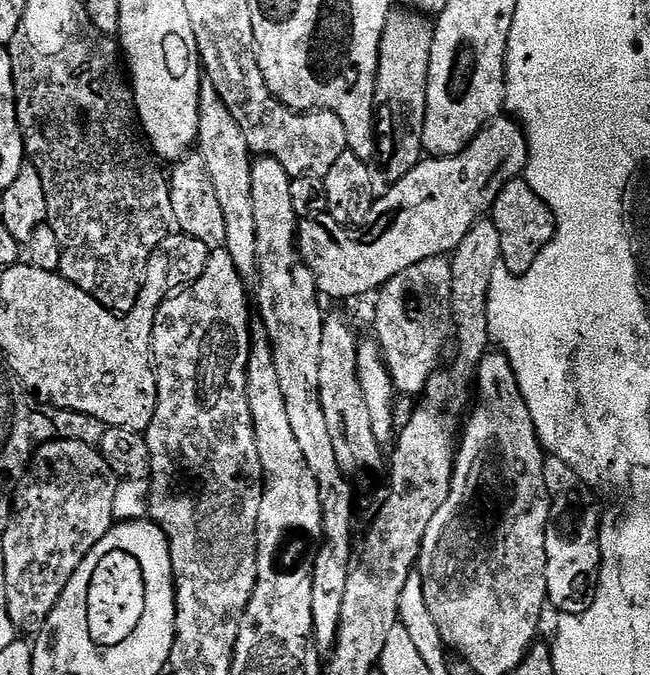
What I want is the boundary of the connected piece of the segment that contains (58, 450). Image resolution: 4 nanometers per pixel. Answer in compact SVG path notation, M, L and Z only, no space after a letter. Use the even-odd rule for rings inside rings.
M59 438L50 439L47 443L43 443L37 448L30 463L30 482L31 478L32 485L28 489L25 487L22 492L22 498L15 501L14 507L16 507L16 513L13 514L12 521L9 522L8 529L4 532L4 560L2 560L2 566L6 570L7 619L12 619L20 628L32 628L32 630L36 630L46 622L46 618L54 610L58 598L62 598L62 590L66 590L66 582L70 582L74 570L78 570L78 566L86 558L86 554L90 554L92 547L114 527L114 494L116 493L118 480L112 468L106 462L106 458L100 453L97 445Z

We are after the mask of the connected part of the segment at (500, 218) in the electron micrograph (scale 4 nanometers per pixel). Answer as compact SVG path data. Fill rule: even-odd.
M524 178L511 180L503 188L496 201L492 203L490 218L498 226L503 263L508 266L520 264L521 269L529 268L536 261L540 251L552 241L552 235L556 233L556 217L550 205Z

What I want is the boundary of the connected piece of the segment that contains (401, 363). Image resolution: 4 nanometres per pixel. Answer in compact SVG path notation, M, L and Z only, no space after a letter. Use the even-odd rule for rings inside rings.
M447 255L430 256L412 266L406 266L397 276L391 276L379 289L376 300L376 336L375 339L388 369L392 374L395 391L423 393L426 382L437 368L441 367L440 355L444 352L448 340L454 336L452 318L452 262Z

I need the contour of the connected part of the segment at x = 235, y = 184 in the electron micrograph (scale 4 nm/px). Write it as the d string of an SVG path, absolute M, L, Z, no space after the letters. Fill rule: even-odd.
M208 82L200 85L200 134L198 152L204 157L206 170L214 182L222 214L226 214L226 251L234 258L240 275L255 277L258 272L256 251L258 250L258 230L254 230L254 189L250 182L250 172L254 153L249 148L234 114L228 109L225 97Z

